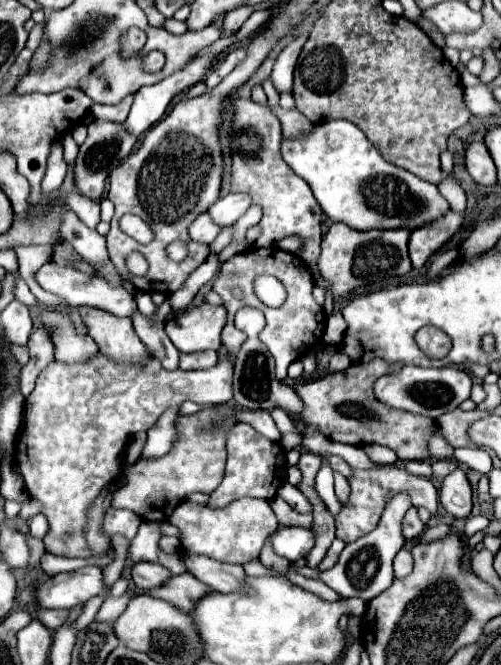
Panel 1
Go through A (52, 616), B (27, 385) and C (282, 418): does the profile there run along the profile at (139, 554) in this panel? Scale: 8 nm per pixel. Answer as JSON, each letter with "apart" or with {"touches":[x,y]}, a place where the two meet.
{"A":"apart","B":"apart","C":"apart"}

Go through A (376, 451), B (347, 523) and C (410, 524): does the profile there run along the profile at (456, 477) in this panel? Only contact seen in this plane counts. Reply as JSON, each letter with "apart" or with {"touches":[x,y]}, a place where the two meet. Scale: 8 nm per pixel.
{"A":"apart","B":{"touches":[437,497]},"C":"apart"}

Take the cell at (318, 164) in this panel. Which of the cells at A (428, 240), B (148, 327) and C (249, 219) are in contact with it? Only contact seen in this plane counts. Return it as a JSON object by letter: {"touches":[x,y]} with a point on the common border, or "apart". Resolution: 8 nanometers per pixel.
{"A":{"touches":[430,221]},"B":"apart","C":"apart"}

